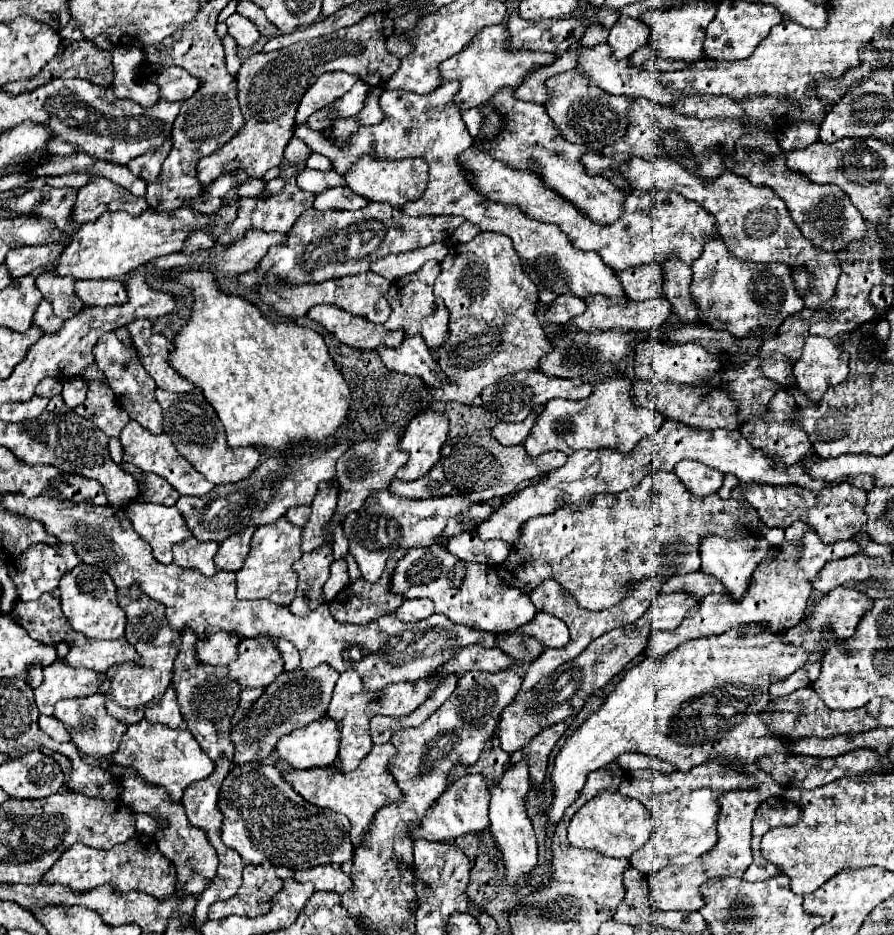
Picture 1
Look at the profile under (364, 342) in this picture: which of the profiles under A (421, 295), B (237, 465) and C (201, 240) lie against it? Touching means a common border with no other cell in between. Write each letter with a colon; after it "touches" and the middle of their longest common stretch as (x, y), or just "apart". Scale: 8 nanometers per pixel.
A: touches (394, 329)
B: apart
C: apart

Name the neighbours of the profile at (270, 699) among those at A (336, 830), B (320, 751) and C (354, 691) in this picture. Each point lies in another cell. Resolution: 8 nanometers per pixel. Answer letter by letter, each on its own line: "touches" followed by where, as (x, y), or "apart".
A: touches (247, 763)
B: touches (297, 728)
C: touches (332, 693)

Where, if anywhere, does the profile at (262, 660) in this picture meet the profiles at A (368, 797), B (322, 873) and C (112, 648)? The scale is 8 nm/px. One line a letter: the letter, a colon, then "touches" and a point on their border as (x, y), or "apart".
A: apart
B: apart
C: apart

